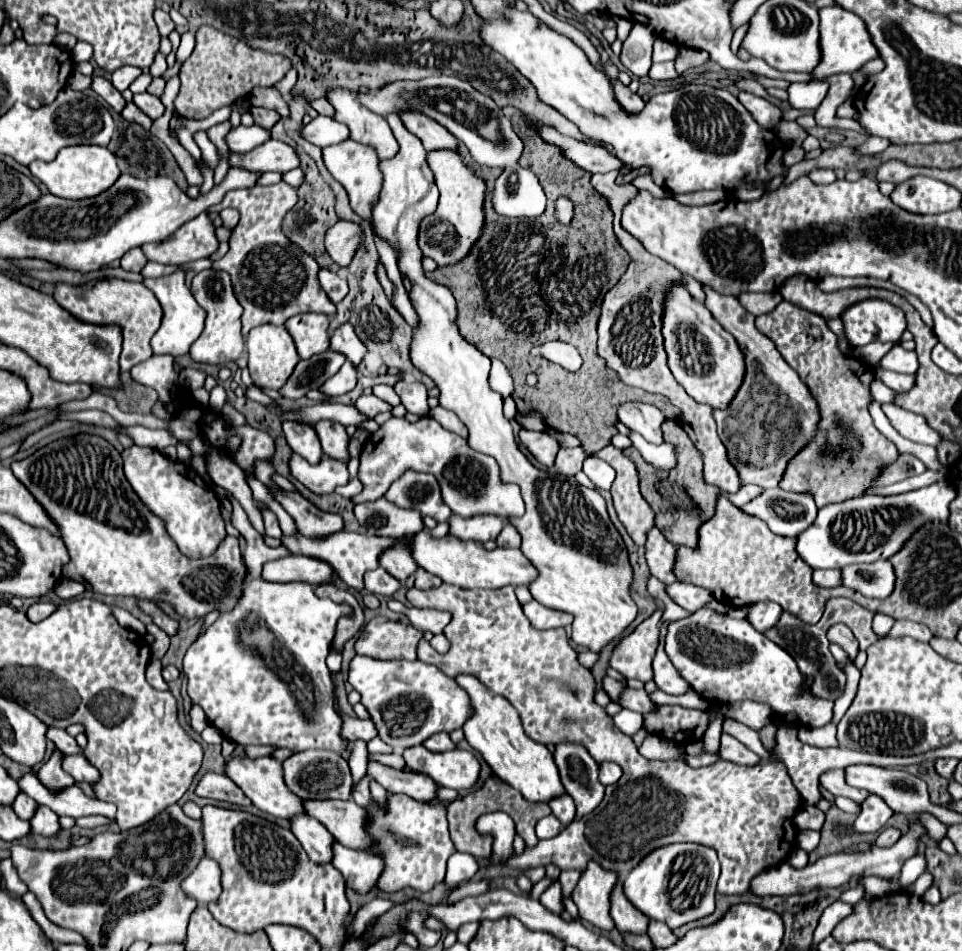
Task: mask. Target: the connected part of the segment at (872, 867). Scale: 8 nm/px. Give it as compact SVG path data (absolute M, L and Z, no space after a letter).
M916 816L910 818L912 826L910 832L906 836L902 836L894 846L890 848L878 848L872 846L868 852L856 852L856 854L832 854L832 856L824 856L818 858L814 864L808 864L802 870L792 868L790 864L782 862L776 864L774 868L766 868L766 872L760 872L758 876L754 876L752 884L750 884L750 892L758 894L758 896L788 896L788 894L806 894L814 888L836 888L842 884L848 884L852 878L854 882L862 876L880 876L880 878L898 878L902 864L912 858L916 854L916 842L920 838L920 834L924 832L924 826L916 820Z

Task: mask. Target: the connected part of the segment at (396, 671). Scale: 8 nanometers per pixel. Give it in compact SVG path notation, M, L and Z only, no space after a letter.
M354 656L350 662L348 682L360 692L362 704L376 724L378 736L396 752L422 744L438 732L462 728L472 716L472 704L466 692L442 670L422 660L378 660L370 656Z

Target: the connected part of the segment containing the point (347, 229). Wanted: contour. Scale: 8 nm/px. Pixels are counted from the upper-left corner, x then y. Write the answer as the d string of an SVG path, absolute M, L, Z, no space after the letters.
M340 220L326 232L326 250L340 266L348 266L354 252L362 246L364 232L356 222Z

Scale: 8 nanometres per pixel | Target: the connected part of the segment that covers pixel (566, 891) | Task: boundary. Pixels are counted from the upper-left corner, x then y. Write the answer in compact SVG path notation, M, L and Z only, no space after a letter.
M568 870L568 872L562 872L560 874L560 884L562 884L562 894L564 898L570 898L572 892L574 892L574 886L578 884L578 878L580 878L580 872L574 872L574 870Z

